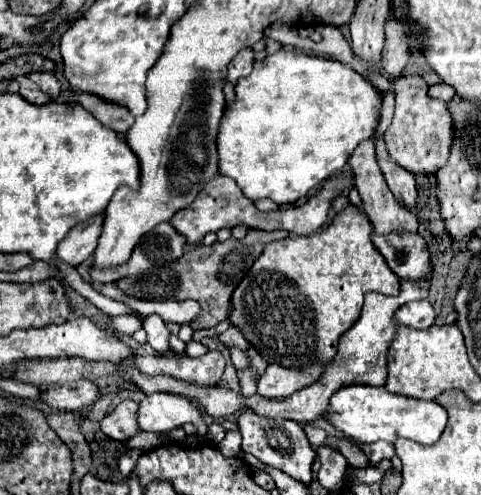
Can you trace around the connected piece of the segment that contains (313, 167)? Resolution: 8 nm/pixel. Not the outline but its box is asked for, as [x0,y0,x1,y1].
[219,50,381,204]

